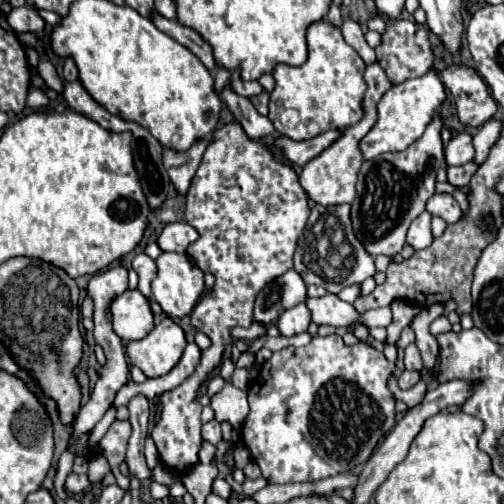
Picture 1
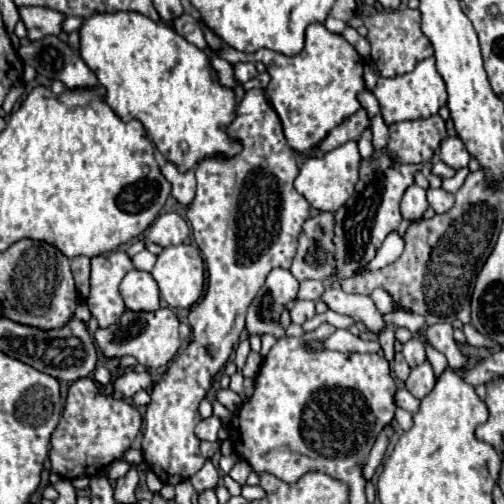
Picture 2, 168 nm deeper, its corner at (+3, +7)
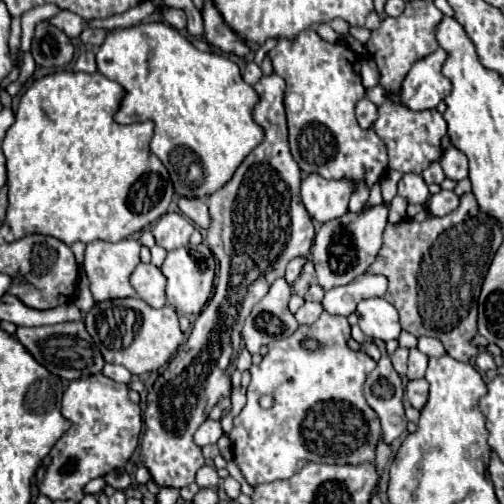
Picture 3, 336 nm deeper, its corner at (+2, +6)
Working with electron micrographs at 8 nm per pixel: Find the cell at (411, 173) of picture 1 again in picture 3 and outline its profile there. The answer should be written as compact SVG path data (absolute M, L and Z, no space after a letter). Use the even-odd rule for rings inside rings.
M376 205L368 211L348 213L340 219L328 221L320 227L312 247L312 259L316 265L318 285L322 289L332 289L350 283L354 277L362 275L376 259L382 247L382 233L388 221L388 205Z

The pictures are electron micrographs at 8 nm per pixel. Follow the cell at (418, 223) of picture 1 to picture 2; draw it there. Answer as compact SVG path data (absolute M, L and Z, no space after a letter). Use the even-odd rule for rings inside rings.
M417 184L409 186L405 190L405 194L403 194L403 200L401 200L401 214L403 214L403 218L407 222L411 222L411 224L421 222L427 208L429 208L429 204L425 200L425 190L419 188Z

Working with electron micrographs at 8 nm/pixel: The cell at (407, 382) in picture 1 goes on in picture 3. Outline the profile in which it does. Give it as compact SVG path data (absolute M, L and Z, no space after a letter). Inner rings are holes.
M398 347L392 355L390 355L390 359L392 359L392 365L394 365L394 369L398 371L398 375L406 375L406 361L408 361L408 349L402 349L402 347Z

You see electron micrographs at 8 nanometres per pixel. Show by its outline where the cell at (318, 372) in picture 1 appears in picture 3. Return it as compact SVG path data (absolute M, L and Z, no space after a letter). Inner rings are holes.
M322 313L314 325L300 325L288 339L274 341L268 345L268 355L260 365L250 369L252 381L248 385L248 401L244 409L234 417L234 427L230 431L230 441L234 447L234 463L242 471L244 479L256 487L260 483L270 483L276 479L290 479L298 473L308 461L314 463L364 463L374 461L376 443L380 441L380 421L378 415L368 407L362 383L366 375L374 369L374 361L362 353L348 347L350 325L346 317ZM304 339L314 339L318 343L316 351L302 347ZM260 397L274 397L274 405L270 409L260 407Z

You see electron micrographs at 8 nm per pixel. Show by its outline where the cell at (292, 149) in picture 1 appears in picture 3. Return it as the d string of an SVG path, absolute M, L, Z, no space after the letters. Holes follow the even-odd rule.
M368 97L360 99L358 105L356 105L356 119L358 119L360 127L362 127L362 129L372 127L372 123L376 121L376 117L378 117L378 109L376 109L376 105L374 105Z

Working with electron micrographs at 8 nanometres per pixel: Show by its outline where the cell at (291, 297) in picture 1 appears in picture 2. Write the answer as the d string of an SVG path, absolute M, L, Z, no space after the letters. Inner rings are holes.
M275 268L249 306L249 334L273 334L275 338L283 338L285 330L279 326L279 316L283 308L297 298L297 290L299 282L295 276L285 268Z

